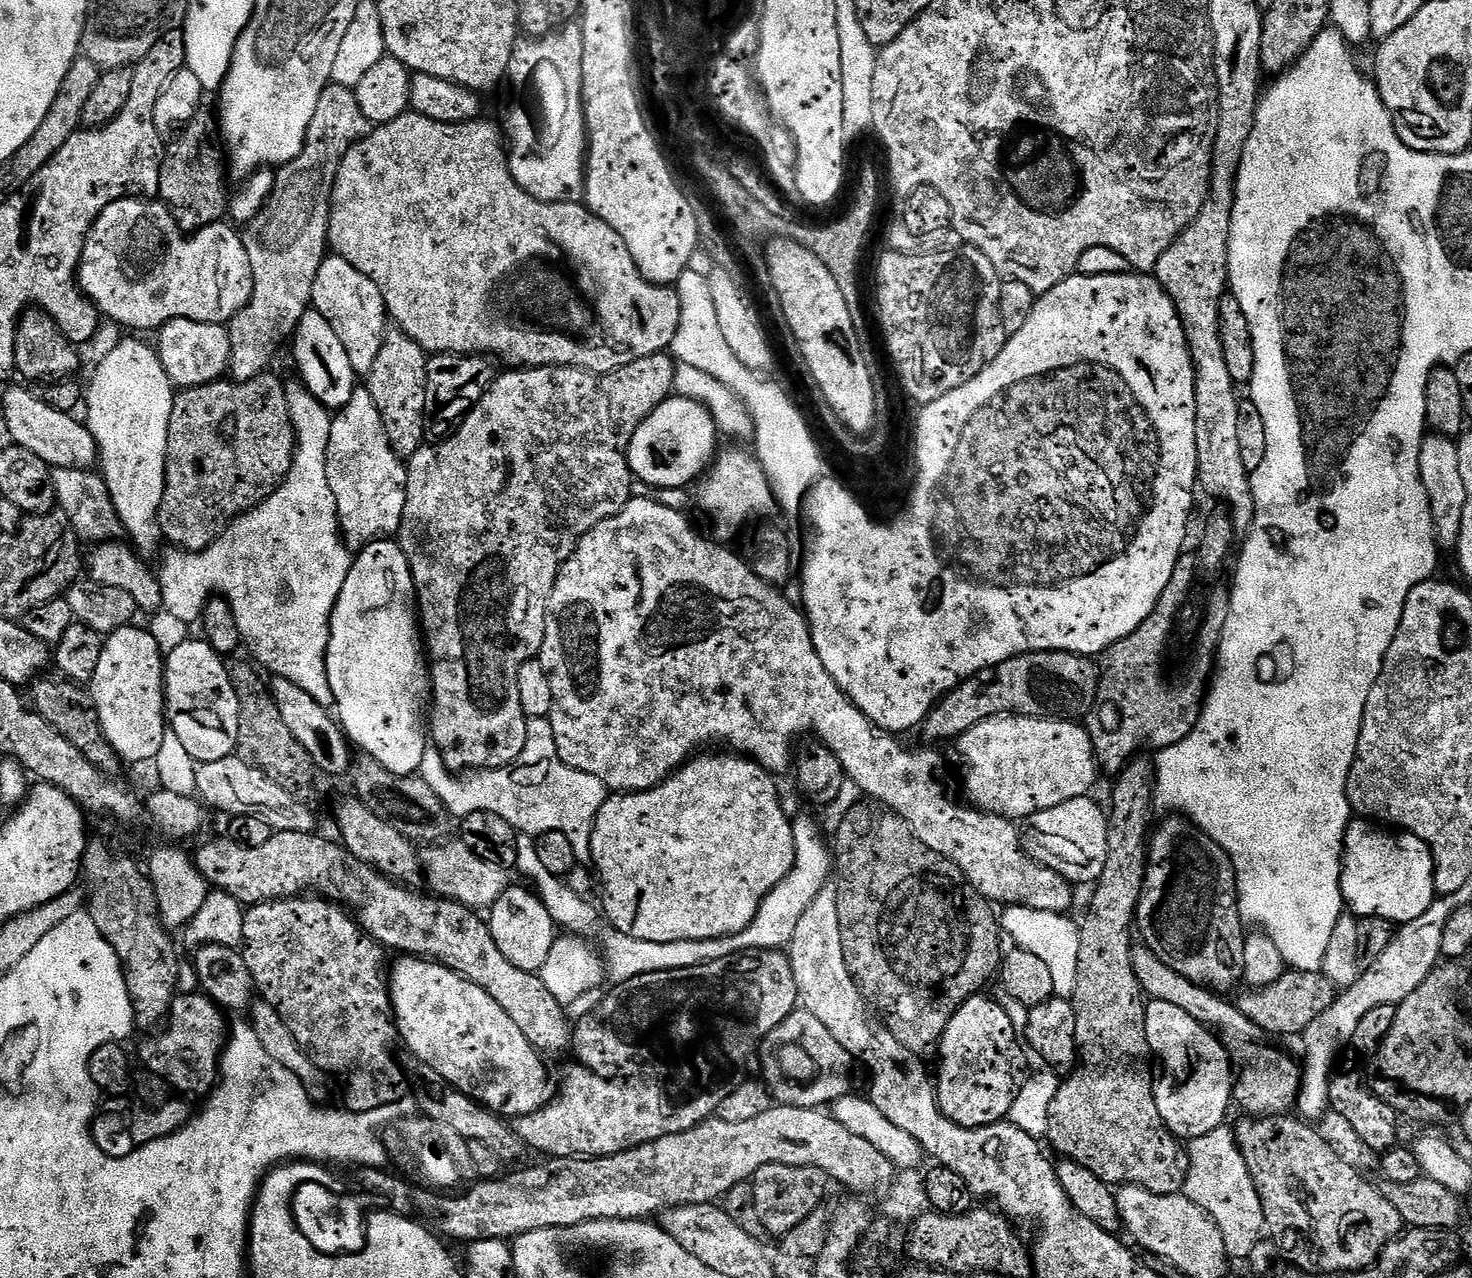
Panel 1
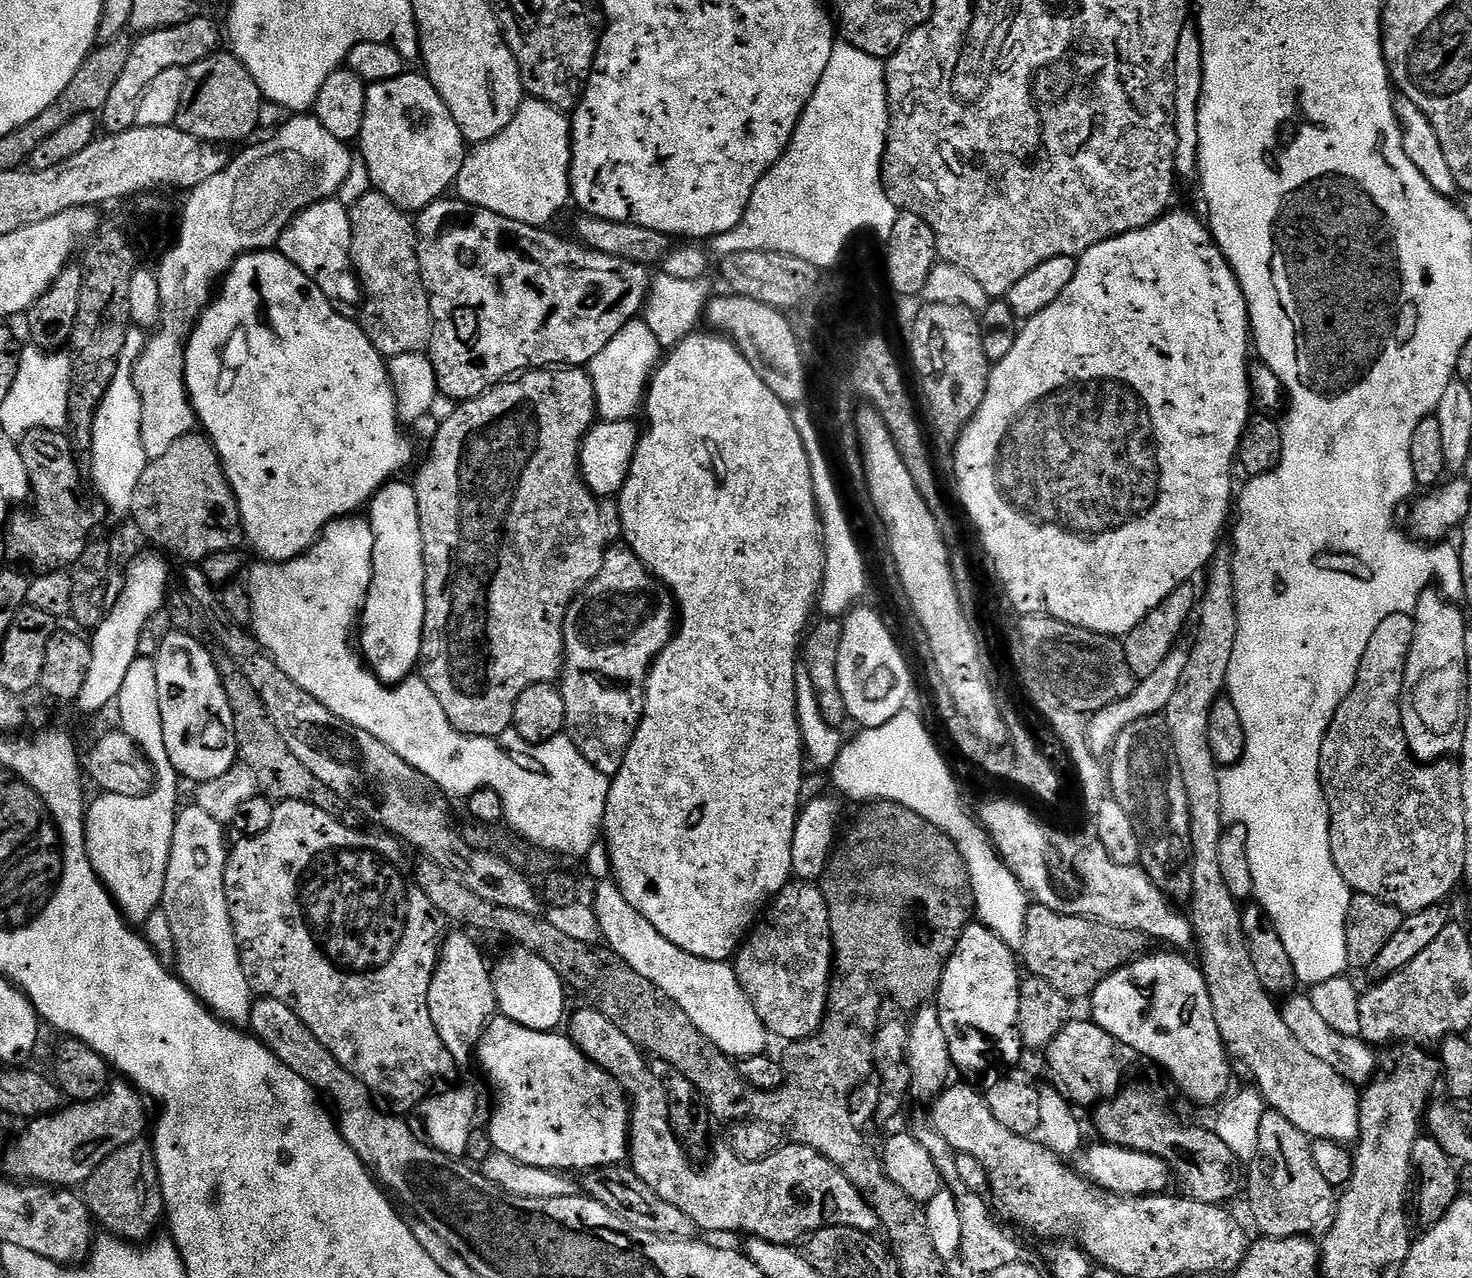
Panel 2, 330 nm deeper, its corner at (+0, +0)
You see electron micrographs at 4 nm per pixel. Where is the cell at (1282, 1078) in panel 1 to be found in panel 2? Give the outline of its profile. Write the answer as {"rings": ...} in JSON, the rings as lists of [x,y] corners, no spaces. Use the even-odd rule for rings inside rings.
{"rings":[[[1266,1110],[1262,1114],[1262,1126],[1258,1126],[1258,1150],[1254,1166],[1246,1172],[1246,1197],[1252,1207],[1252,1216],[1268,1238],[1290,1238],[1291,1236],[1306,1236],[1309,1238],[1323,1237],[1332,1229],[1338,1207],[1338,1192],[1322,1178],[1322,1173],[1314,1166],[1312,1140],[1290,1118],[1282,1118],[1282,1114]]]}

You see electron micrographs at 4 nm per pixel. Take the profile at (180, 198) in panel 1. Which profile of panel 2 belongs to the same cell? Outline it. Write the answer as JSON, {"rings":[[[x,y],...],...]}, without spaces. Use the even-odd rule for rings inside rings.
{"rings":[[[217,54],[208,56],[197,64],[191,64],[186,71],[188,81],[186,90],[182,90],[182,106],[179,107],[179,113],[176,115],[175,127],[182,129],[184,133],[192,137],[217,146],[229,146],[228,144],[240,142],[254,132],[257,133],[262,104],[260,87],[258,82],[254,82],[250,70],[246,70],[246,66],[242,66],[240,60],[231,54]]]}

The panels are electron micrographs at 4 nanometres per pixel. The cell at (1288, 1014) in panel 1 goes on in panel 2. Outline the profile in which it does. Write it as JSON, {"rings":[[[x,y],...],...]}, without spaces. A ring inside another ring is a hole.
{"rings":[[[1033,903],[1028,910],[1022,964],[1031,975],[1054,986],[1069,1001],[1091,997],[1092,992],[1110,974],[1145,955],[1150,941],[1138,930],[1126,930],[1087,916],[1067,916]]]}

